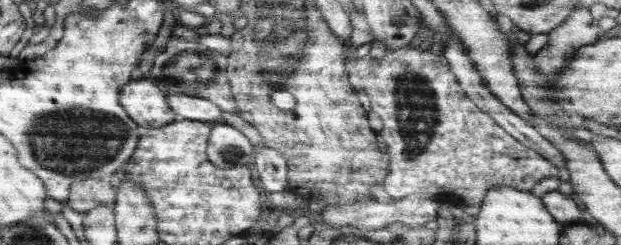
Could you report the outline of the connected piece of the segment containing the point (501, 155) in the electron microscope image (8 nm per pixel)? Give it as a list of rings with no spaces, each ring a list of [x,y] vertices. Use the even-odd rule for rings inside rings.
[[[408,44],[394,54],[386,54],[382,60],[370,56],[356,58],[352,64],[346,64],[346,70],[352,88],[370,96],[372,112],[382,118],[380,134],[390,154],[390,174],[383,189],[396,201],[412,194],[428,194],[440,200],[438,204],[480,207],[489,188],[506,185],[528,192],[542,178],[558,174],[558,168],[549,160],[514,140],[466,98],[442,53],[432,54],[430,49],[426,52]]]

